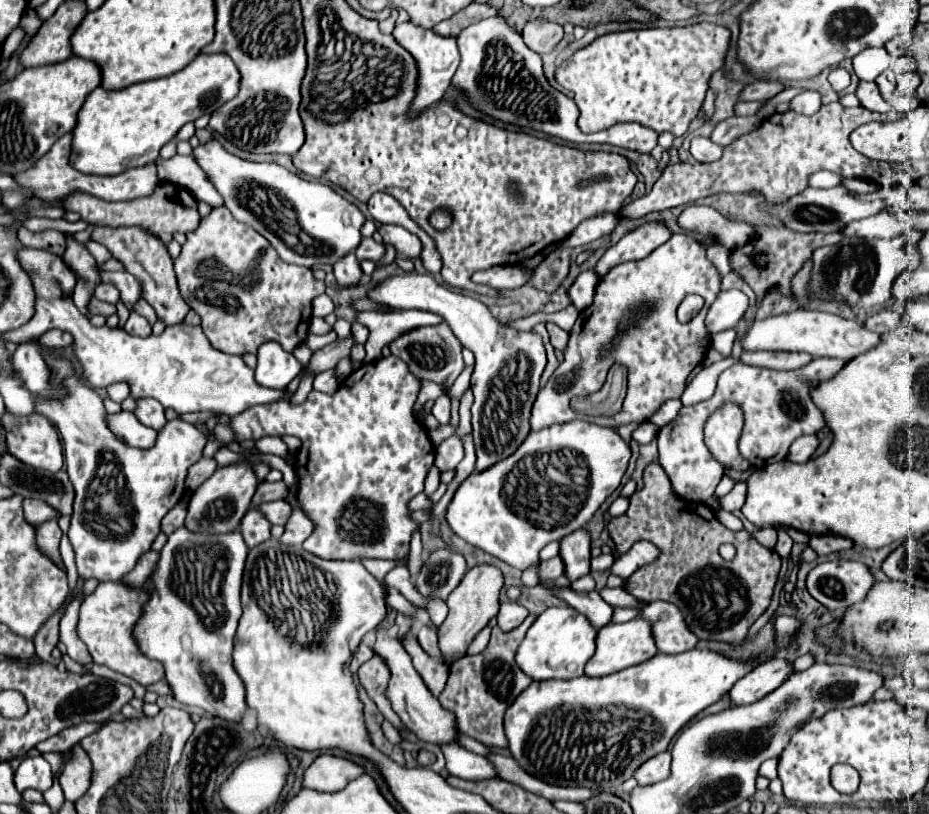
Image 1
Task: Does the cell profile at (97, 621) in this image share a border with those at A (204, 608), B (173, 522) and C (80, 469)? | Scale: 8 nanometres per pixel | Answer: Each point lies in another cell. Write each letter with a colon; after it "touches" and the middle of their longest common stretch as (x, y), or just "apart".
A: touches (135, 639)
B: apart
C: touches (109, 580)

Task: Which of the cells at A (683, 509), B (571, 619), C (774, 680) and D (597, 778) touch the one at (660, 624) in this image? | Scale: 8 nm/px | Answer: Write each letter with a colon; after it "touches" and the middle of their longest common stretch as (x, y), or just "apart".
A: touches (681, 614)
B: apart
C: apart
D: touches (676, 653)

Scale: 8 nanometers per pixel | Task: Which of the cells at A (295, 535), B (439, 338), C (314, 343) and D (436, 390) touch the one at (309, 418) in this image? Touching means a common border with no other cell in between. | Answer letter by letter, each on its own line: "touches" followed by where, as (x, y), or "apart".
A: touches (312, 523)
B: touches (406, 364)
C: apart
D: touches (417, 395)

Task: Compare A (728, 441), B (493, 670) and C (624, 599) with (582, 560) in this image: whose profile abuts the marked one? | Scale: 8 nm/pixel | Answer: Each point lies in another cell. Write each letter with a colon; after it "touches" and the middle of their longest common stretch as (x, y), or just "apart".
A: apart
B: apart
C: apart

